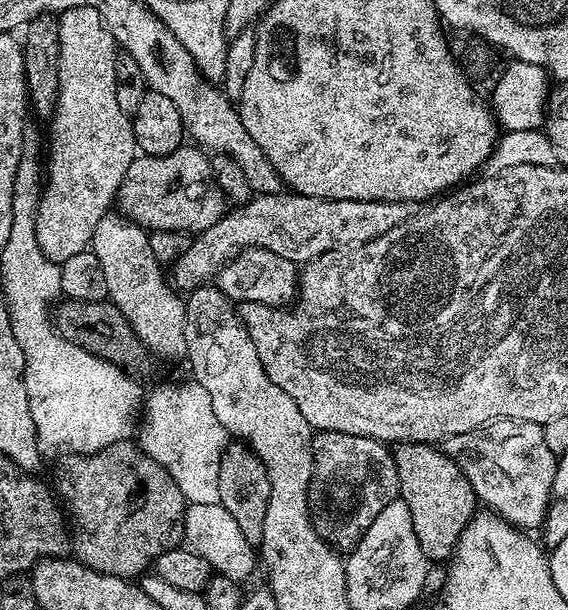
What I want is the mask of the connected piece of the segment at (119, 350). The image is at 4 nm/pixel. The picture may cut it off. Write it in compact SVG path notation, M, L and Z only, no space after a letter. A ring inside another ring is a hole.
M63 298L54 307L53 325L55 331L65 340L83 346L85 352L104 358L115 366L122 366L128 372L136 372L135 370L141 369L149 361L147 350L133 332L129 320L125 320L125 316L110 300L94 302L93 300Z

